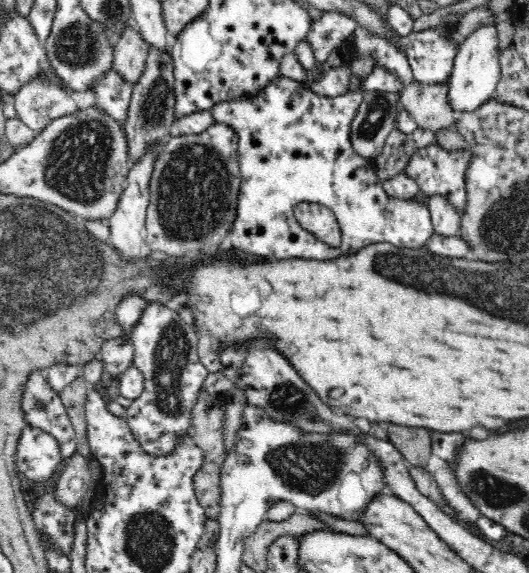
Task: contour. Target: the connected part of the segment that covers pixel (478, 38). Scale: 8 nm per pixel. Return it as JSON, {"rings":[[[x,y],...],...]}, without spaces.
{"rings":[[[481,23],[481,26],[460,44],[448,80],[448,104],[455,116],[475,112],[493,99],[501,77],[500,53],[495,25]]]}

